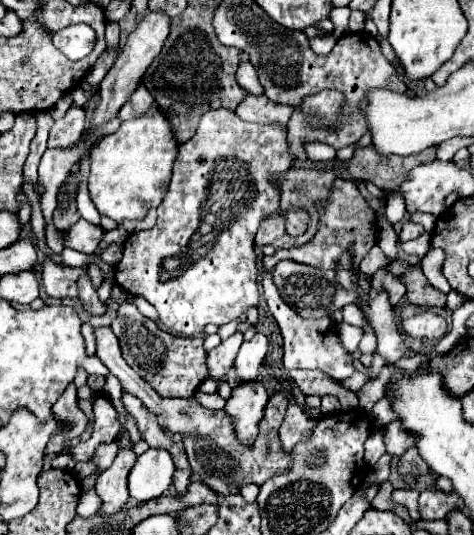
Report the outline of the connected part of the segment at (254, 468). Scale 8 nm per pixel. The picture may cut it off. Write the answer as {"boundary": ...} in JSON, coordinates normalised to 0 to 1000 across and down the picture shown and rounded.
{"boundary":[[[203,613],[203,665],[219,677],[219,684],[253,710],[257,725],[287,744],[300,748],[316,770],[333,778],[333,789],[346,804],[363,811],[384,811],[384,826],[392,837],[397,867],[405,875],[405,897],[418,897],[435,905],[447,920],[456,920],[464,931],[506,923],[506,912],[519,905],[553,908],[565,893],[599,886],[616,871],[616,845],[603,845],[591,830],[586,804],[599,789],[603,766],[608,766],[608,744],[595,733],[578,733],[565,744],[565,755],[557,763],[557,778],[549,785],[544,819],[536,822],[536,834],[515,834],[506,822],[498,822],[494,807],[494,785],[473,766],[443,766],[430,763],[409,740],[405,744],[338,744],[316,718],[308,718],[257,669],[249,632],[241,628],[236,613]]]}

